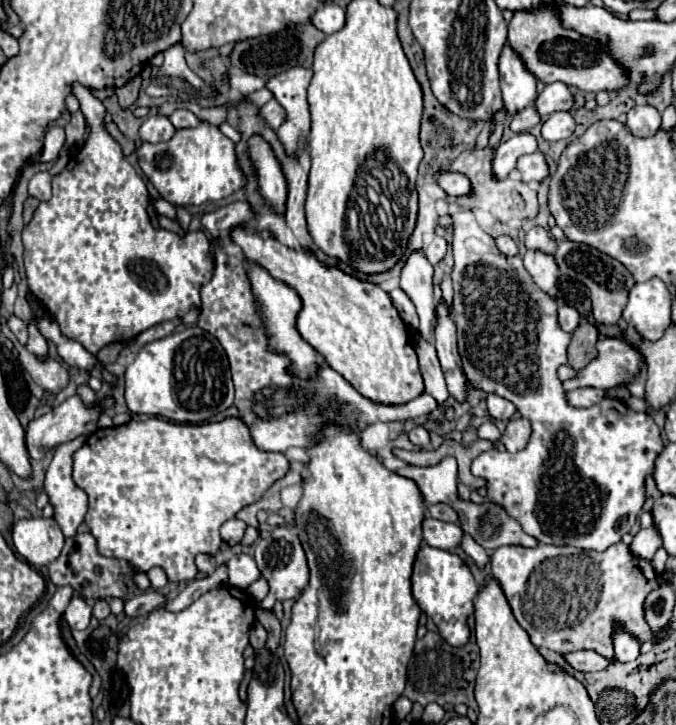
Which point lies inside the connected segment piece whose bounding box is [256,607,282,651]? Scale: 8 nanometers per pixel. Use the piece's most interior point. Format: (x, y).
(266, 618)

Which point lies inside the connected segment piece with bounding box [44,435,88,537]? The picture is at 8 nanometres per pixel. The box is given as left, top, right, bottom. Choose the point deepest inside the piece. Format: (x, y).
(70, 504)

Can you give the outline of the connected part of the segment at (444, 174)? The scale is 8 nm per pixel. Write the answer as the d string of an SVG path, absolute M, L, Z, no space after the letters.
M438 171L434 175L436 183L444 189L446 195L454 195L454 197L468 197L472 195L472 183L464 173L456 173L456 171Z

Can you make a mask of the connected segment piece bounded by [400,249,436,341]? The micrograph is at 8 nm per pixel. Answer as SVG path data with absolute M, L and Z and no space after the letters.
M422 249L410 251L400 273L400 287L416 305L420 317L420 333L432 341L432 327L436 321L436 301L432 295L432 265Z

